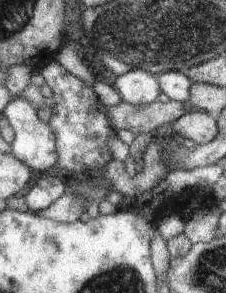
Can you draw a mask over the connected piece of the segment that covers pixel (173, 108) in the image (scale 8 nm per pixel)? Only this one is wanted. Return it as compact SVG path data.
M177 100L157 101L145 105L131 105L121 101L115 105L105 105L106 112L110 116L114 129L127 129L135 135L150 133L154 135L161 125L173 123L177 118L192 111L188 103Z

